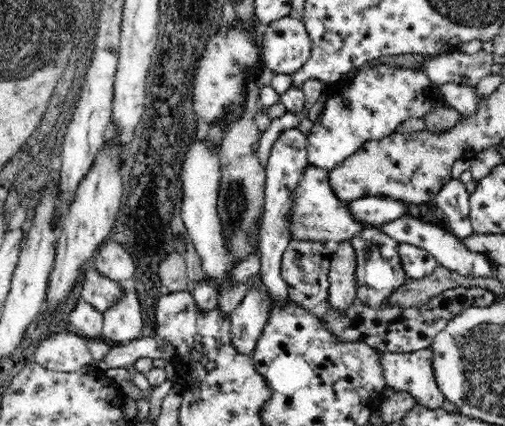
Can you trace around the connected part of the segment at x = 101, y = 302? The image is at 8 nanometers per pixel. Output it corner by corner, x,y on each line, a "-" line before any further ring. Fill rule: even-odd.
88,270
82,281
81,297
93,305
100,313
118,303
124,293
123,284
106,278
100,273

